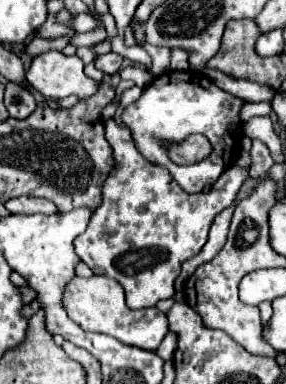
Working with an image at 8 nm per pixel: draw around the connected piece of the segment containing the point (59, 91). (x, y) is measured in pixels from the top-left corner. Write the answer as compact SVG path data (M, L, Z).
M44 52L32 60L26 80L48 100L66 96L90 98L100 88L100 82L84 74L84 64L78 56L64 56L62 52Z

